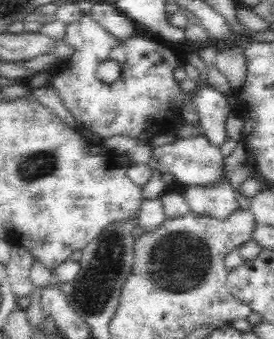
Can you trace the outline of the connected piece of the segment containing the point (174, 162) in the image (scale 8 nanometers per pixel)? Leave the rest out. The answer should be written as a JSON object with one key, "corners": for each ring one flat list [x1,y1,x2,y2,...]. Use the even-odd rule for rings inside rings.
{"corners":[[200,134,190,138,176,138,175,142,152,148,151,168,158,172,169,172,175,181,186,186,209,186,224,180,224,159,221,150]]}

